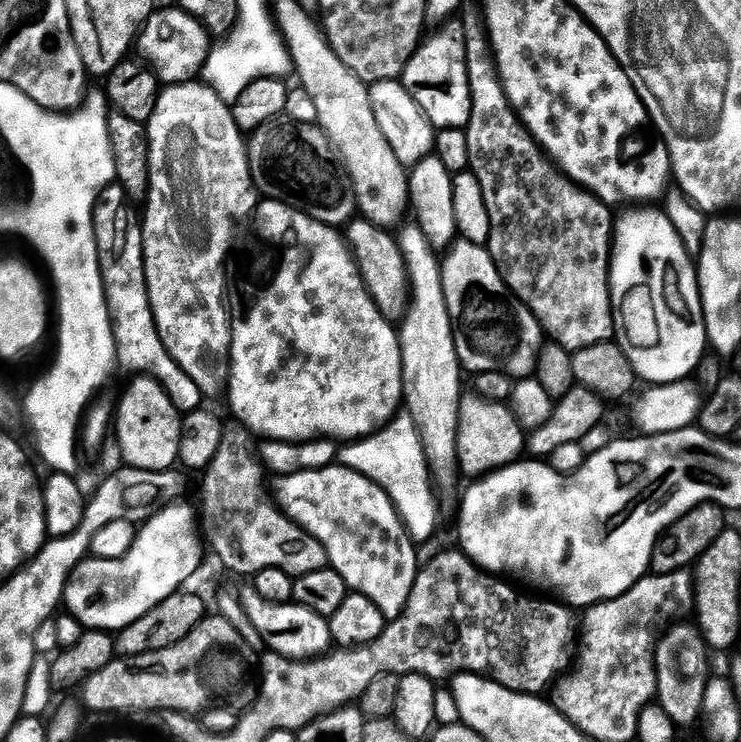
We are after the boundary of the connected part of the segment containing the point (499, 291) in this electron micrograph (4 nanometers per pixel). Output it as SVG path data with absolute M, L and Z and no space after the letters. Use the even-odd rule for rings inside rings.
M460 238L452 246L448 257L443 257L442 260L442 286L445 298L449 302L455 302L450 311L455 327L462 337L456 345L461 365L472 372L505 372L508 376L516 376L515 378L531 377L536 371L536 363L540 361L540 350L546 343L544 329L532 311L506 286L500 268L485 245L471 244Z

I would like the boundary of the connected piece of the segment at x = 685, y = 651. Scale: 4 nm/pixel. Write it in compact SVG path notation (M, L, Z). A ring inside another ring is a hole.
M680 624L677 628L672 628L664 636L664 641L659 641L656 653L656 691L658 693L658 703L661 708L670 714L670 718L677 726L686 723L692 724L696 720L696 715L700 716L704 706L704 696L707 694L710 674L708 674L708 655L710 649L708 643L704 641L704 633L699 627L688 624Z

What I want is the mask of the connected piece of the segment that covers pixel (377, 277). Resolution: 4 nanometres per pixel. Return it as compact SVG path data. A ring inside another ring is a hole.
M356 218L347 225L346 243L378 310L387 320L400 322L408 315L410 307L410 281L408 266L404 263L404 252L400 248L397 237L392 235L391 231L371 224L368 220Z

